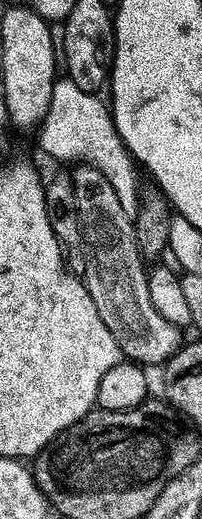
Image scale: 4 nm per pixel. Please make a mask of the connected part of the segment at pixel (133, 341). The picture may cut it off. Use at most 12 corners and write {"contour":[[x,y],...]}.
{"contour":[[95,166],[73,185],[93,304],[147,368],[181,349],[132,215]]}

